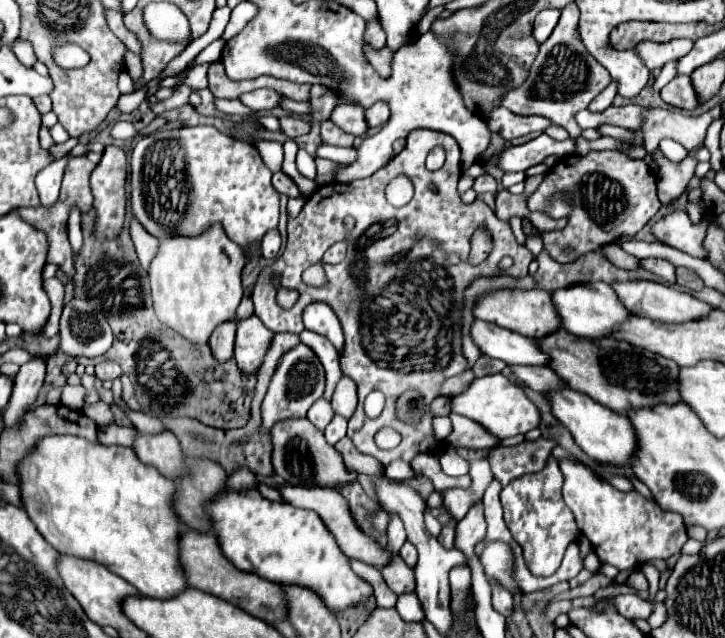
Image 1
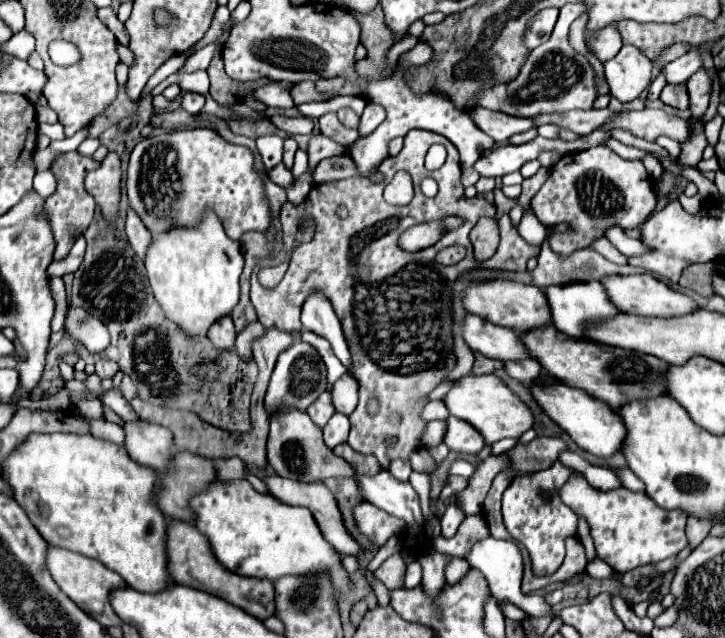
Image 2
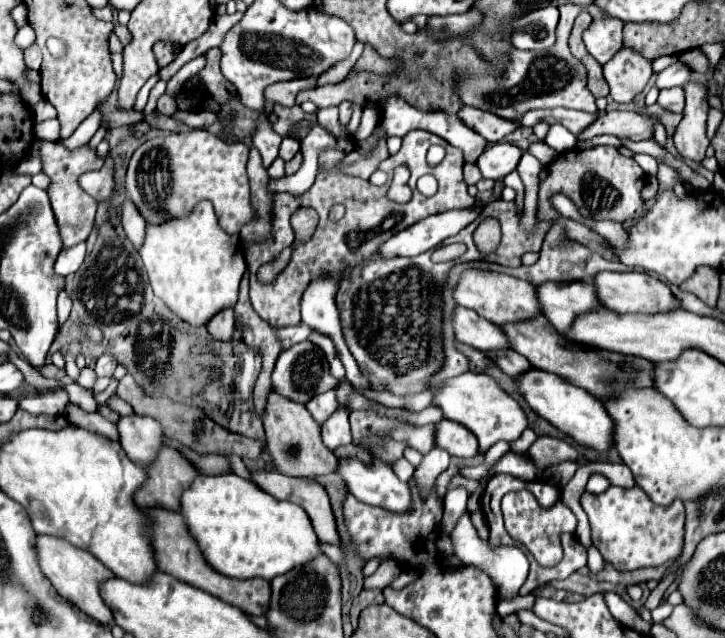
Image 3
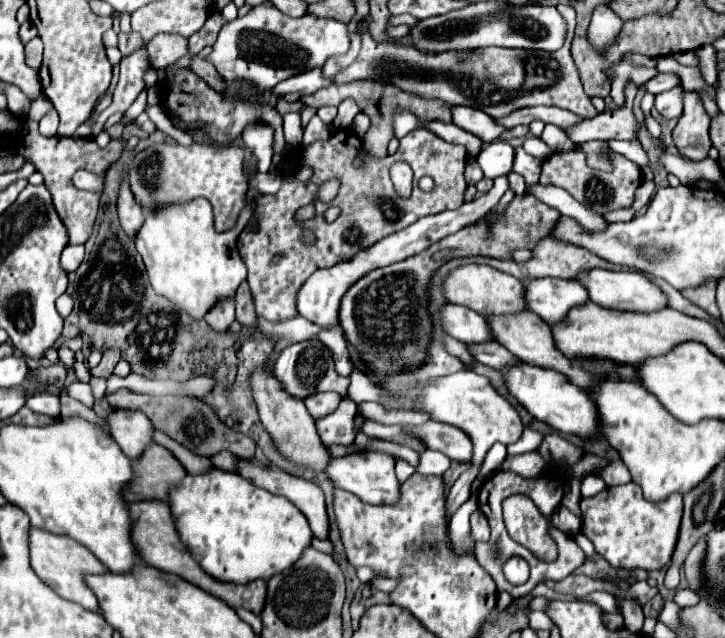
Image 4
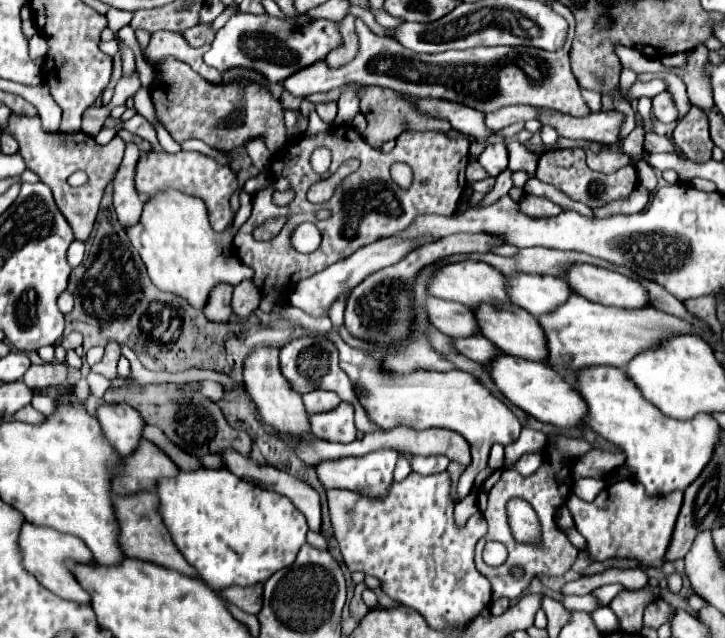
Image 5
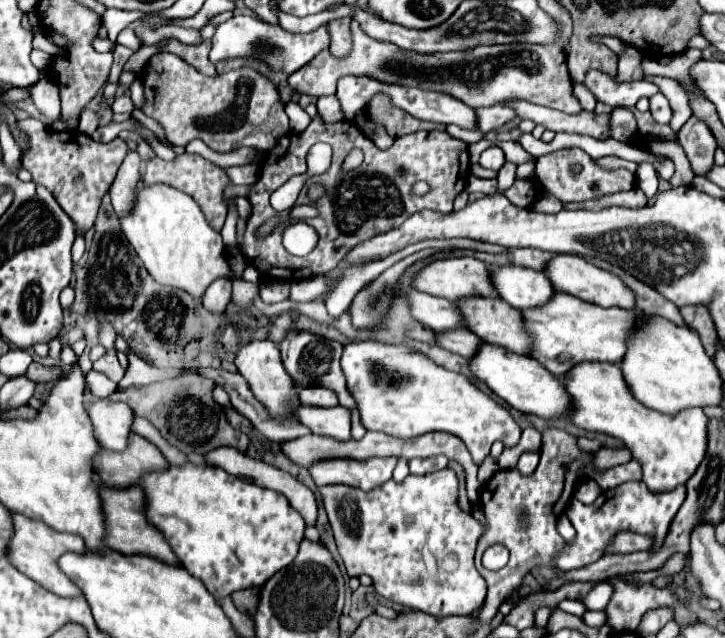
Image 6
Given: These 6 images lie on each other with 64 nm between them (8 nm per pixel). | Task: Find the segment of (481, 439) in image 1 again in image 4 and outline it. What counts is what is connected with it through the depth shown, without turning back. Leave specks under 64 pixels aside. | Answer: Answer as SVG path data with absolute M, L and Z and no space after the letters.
M426 422L422 426L402 424L402 432L418 438L426 450L438 450L456 462L470 462L472 458L472 440L464 436L458 428L448 428L448 424Z

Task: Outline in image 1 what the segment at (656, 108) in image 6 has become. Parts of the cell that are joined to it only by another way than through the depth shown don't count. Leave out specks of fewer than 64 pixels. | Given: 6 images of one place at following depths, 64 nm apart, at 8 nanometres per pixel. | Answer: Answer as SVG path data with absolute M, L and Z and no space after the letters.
M676 76L672 82L668 82L660 90L660 98L666 104L682 108L682 110L694 110L694 108L698 108L696 92L694 92L688 76Z

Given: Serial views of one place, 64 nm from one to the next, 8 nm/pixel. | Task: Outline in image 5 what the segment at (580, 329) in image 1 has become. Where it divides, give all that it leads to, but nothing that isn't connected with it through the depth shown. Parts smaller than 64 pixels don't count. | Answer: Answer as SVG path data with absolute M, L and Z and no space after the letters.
M514 272L506 274L506 282L510 302L534 316L552 312L552 308L558 308L564 300L568 300L568 296L574 294L568 284L556 276Z

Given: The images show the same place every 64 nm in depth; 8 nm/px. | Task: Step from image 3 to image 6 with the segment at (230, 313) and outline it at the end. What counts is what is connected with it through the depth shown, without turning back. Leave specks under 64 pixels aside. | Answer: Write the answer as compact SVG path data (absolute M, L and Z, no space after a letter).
M218 278L206 288L206 292L202 296L202 302L212 312L224 312L224 308L230 302L230 292L232 292L230 280L228 278Z

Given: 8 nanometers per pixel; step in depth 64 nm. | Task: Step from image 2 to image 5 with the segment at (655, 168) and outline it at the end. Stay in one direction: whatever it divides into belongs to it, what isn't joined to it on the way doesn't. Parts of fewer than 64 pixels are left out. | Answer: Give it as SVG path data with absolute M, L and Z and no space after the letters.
M636 126L632 130L632 134L620 142L622 150L626 154L632 154L632 156L638 156L642 150L644 150L644 128L642 126Z

